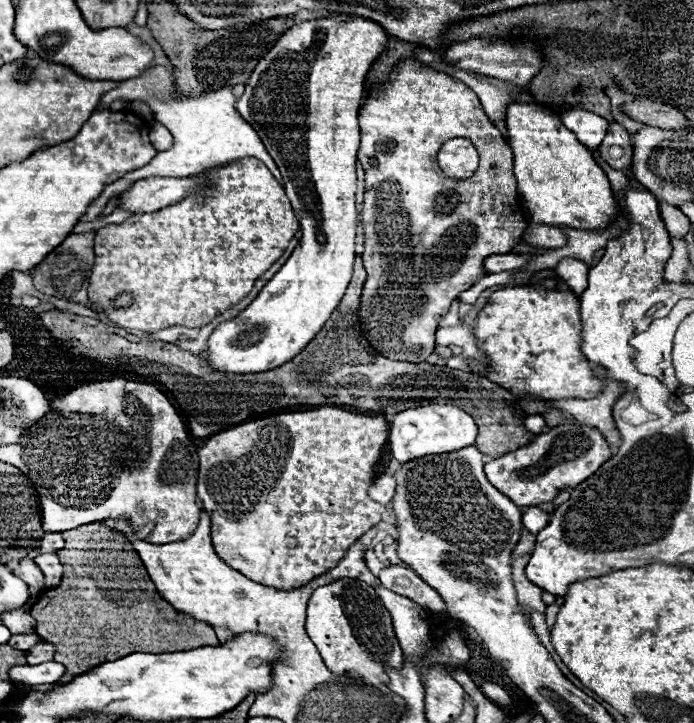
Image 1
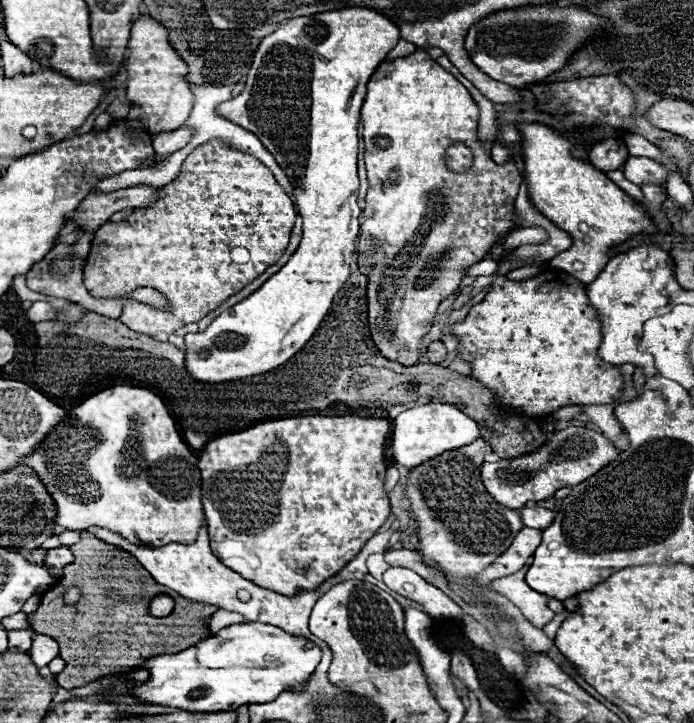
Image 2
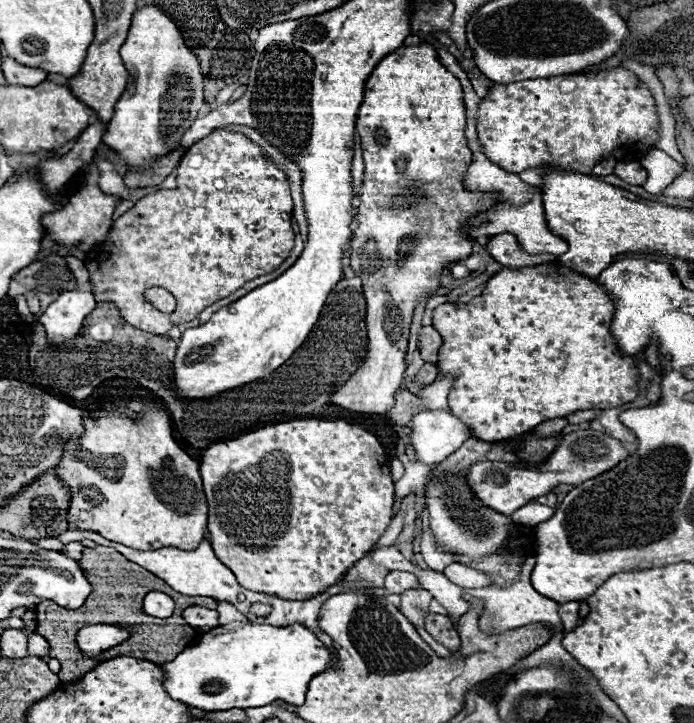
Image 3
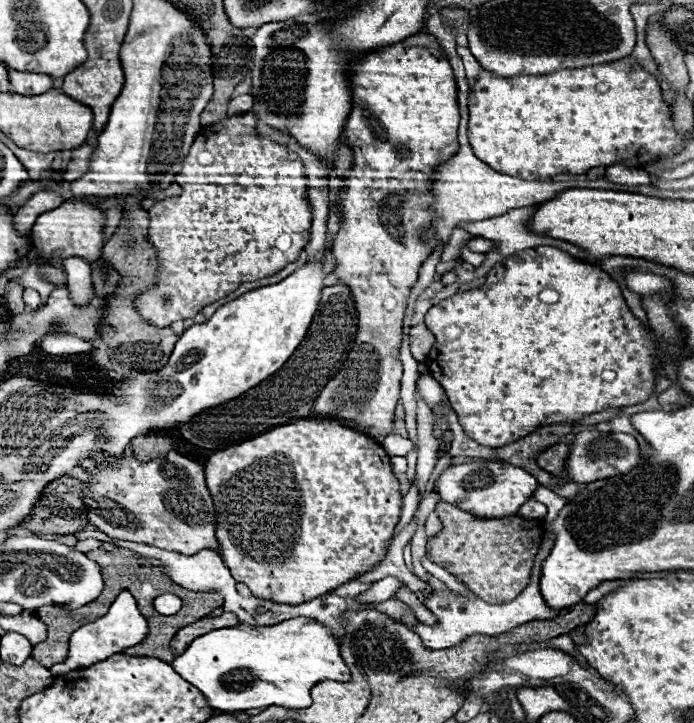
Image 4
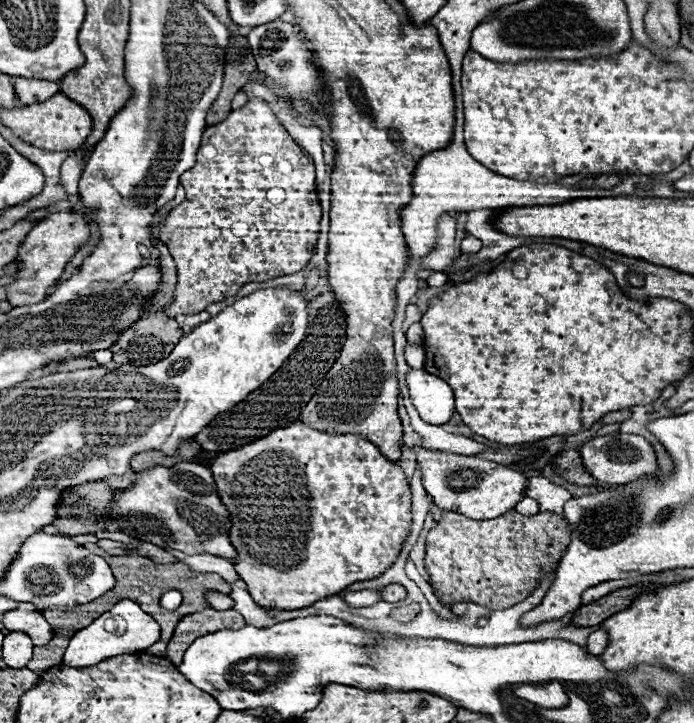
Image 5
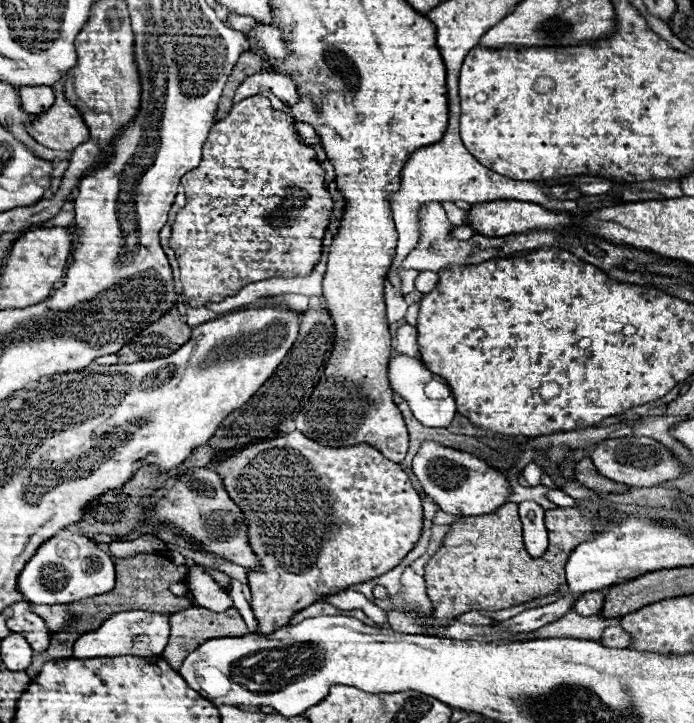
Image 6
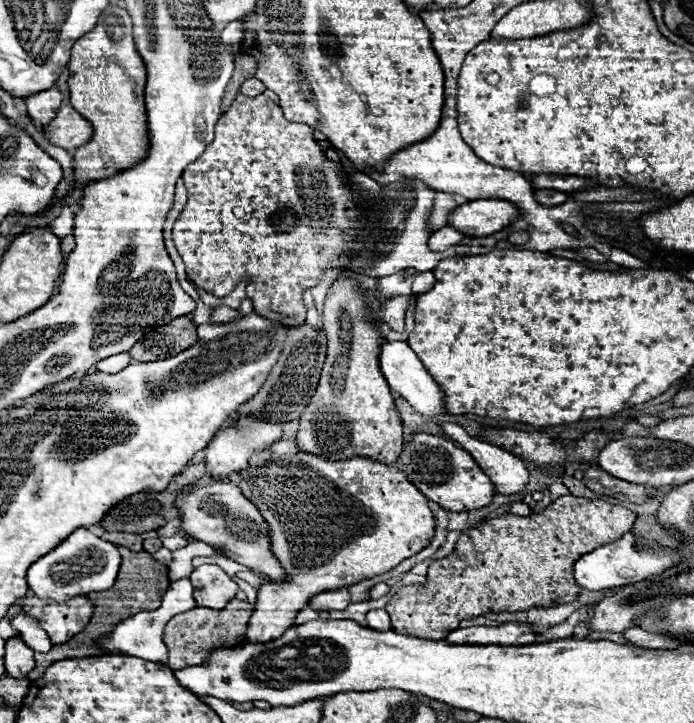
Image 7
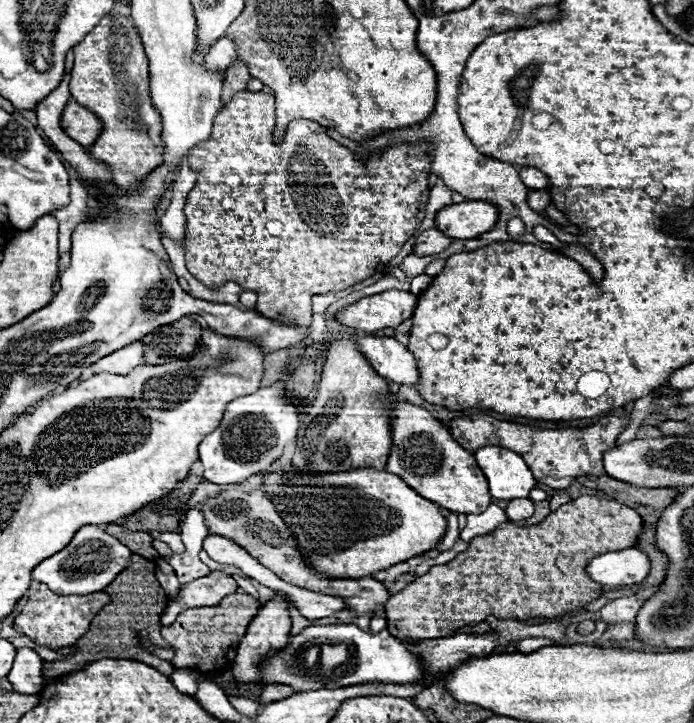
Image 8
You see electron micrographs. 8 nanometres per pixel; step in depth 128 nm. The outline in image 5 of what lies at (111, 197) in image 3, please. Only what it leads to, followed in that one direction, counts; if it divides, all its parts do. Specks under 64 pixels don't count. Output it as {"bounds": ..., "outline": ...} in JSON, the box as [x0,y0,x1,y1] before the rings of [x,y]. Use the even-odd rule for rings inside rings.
{"bounds":[8,212,90,306],"outline":[[[54,212],[40,220],[20,244],[18,250],[18,280],[8,284],[8,302],[14,306],[38,304],[46,298],[46,288],[54,286],[64,272],[66,262],[90,240],[90,228],[86,214],[80,212]]]}

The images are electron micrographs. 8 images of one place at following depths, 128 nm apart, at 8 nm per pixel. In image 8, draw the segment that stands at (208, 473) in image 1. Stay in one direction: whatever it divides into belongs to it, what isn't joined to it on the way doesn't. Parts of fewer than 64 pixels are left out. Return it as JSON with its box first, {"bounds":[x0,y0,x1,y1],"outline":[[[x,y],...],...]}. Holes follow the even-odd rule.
{"bounds":[234,468,446,684],"outline":[[[352,468],[346,472],[286,472],[262,474],[262,490],[274,498],[276,510],[290,526],[294,542],[306,566],[326,578],[362,578],[406,562],[432,550],[446,532],[446,520],[438,506],[416,494],[400,476],[374,468]],[[274,596],[272,600],[268,600],[266,604],[260,606],[258,614],[248,624],[248,630],[246,630],[246,634],[238,646],[238,654],[236,654],[236,662],[234,662],[234,674],[244,684],[248,684],[248,682],[254,684],[254,680],[258,678],[260,672],[254,668],[254,664],[258,664],[258,660],[262,660],[266,654],[272,654],[272,652],[286,646],[288,636],[290,636],[288,608],[290,608],[290,602],[284,596]]]}

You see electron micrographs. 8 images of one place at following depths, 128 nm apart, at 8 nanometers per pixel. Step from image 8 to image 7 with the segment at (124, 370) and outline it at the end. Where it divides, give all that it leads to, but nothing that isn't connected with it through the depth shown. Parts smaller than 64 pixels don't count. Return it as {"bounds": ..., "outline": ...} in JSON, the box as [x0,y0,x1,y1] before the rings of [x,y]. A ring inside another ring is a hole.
{"bounds":[96,352,130,372],"outline":[[[122,352],[122,354],[114,354],[110,358],[100,360],[96,364],[96,370],[100,370],[100,372],[118,372],[118,370],[122,370],[128,364],[130,364],[130,354]]]}

